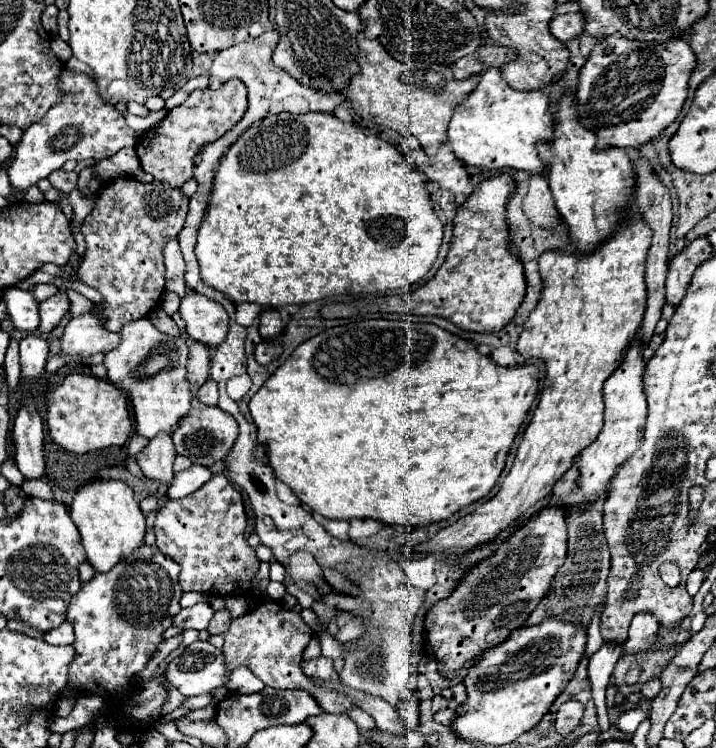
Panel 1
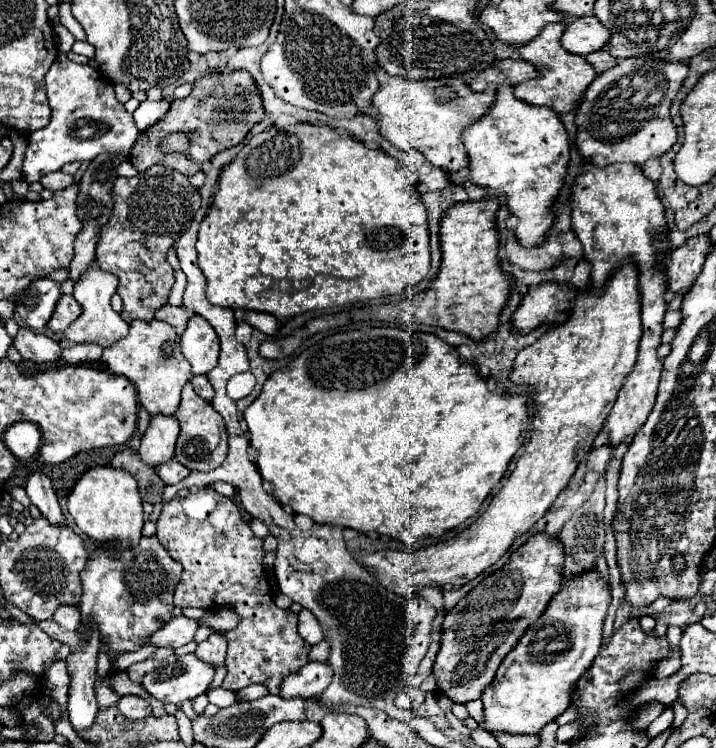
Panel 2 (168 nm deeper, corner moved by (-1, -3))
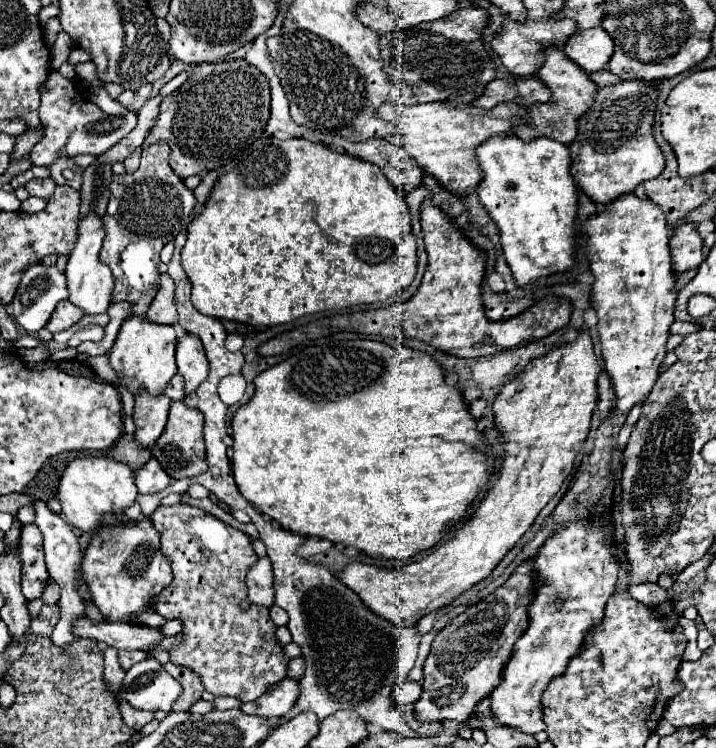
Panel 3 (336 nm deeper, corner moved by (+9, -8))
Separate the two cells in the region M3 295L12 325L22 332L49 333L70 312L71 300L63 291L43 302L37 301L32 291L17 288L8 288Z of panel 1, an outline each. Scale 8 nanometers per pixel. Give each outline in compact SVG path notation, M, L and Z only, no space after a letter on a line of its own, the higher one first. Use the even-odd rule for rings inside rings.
M8 288L3 295L7 304L8 317L15 329L37 333L40 324L40 301L33 296L33 292Z
M59 291L46 299L46 301L40 302L39 315L40 324L37 333L46 334L55 329L59 322L67 319L71 307L71 300L65 292Z

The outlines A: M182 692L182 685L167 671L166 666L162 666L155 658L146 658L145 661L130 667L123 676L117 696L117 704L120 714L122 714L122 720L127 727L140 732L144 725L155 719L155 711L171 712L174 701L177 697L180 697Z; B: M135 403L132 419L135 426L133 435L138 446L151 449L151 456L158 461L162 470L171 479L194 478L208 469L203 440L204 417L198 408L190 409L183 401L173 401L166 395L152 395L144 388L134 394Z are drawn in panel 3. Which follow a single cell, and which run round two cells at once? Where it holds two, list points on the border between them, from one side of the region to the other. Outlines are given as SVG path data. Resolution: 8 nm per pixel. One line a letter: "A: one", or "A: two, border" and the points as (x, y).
A: two, border (118, 699), (141, 711), (153, 712)
B: two, border (171, 402), (164, 427), (153, 443), (151, 450)

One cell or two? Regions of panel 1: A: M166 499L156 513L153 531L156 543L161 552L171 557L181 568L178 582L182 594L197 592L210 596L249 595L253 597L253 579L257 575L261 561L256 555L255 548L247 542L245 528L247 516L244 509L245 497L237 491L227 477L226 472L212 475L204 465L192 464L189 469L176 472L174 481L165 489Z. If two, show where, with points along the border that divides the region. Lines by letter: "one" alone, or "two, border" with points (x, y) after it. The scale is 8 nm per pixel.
A: two, border (212, 475), (193, 492), (181, 498), (166, 499)

